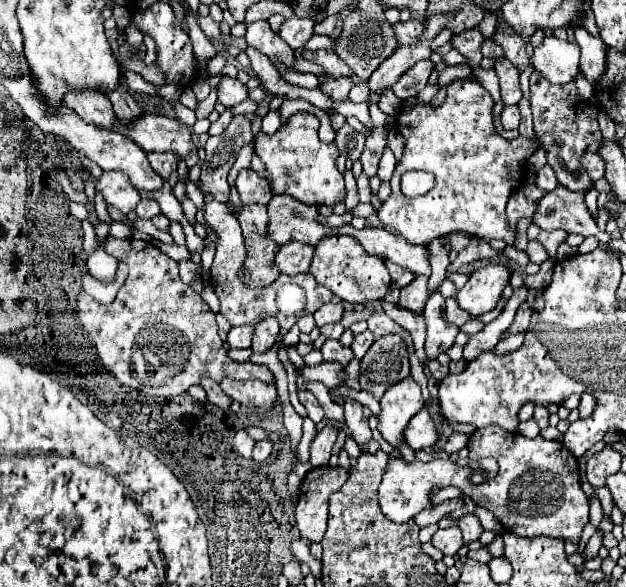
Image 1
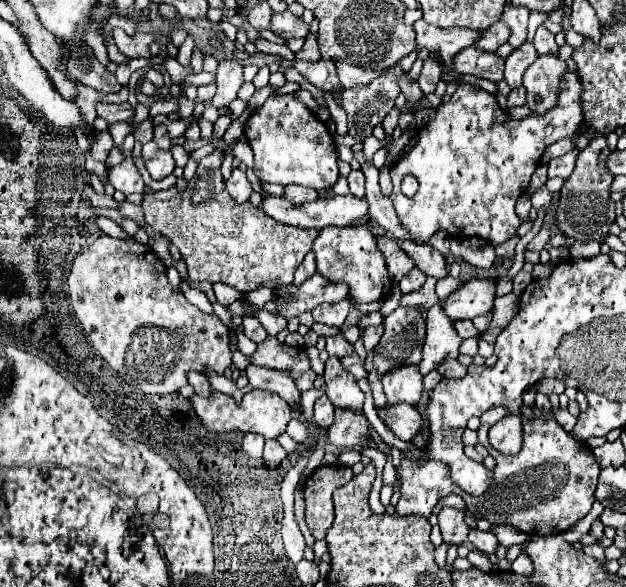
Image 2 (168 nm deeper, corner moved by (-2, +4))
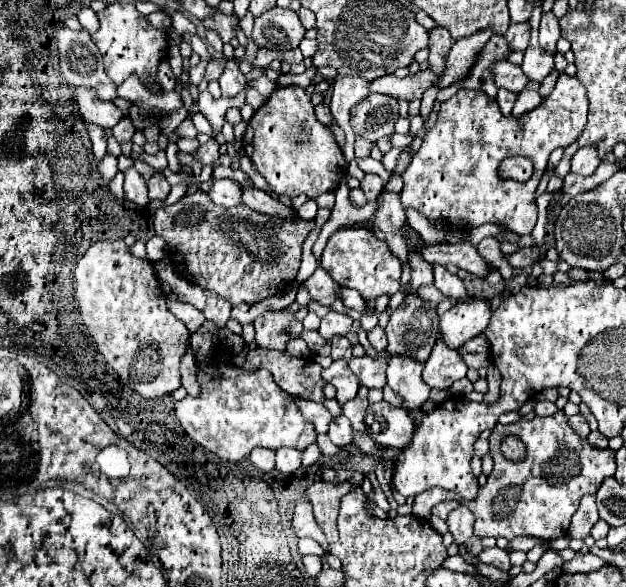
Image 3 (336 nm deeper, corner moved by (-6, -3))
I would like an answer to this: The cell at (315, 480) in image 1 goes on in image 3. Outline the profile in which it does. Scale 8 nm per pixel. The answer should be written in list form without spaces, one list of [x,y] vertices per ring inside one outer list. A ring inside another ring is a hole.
[[[316,481],[316,483],[312,483],[312,485],[306,487],[306,497],[308,497],[310,505],[312,505],[314,519],[320,525],[320,529],[324,531],[328,543],[336,543],[338,541],[336,517],[338,517],[340,499],[348,491],[352,491],[350,483],[332,485],[328,481]]]

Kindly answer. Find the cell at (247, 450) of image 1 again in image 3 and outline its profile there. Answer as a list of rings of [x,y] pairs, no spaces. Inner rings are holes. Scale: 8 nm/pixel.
[[[254,449],[250,455],[252,465],[256,465],[262,471],[272,471],[274,469],[274,451],[272,449]]]

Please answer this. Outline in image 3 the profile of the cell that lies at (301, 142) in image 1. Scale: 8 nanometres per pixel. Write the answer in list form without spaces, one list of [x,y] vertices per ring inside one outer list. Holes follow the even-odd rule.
[[[296,85],[278,87],[268,97],[268,101],[252,115],[246,135],[244,135],[244,151],[250,157],[250,161],[254,163],[256,171],[270,183],[270,187],[276,195],[296,197],[296,195],[304,193],[310,199],[314,199],[320,193],[334,191],[346,173],[346,159],[334,139],[334,133],[316,119],[314,105],[310,103],[308,93]]]

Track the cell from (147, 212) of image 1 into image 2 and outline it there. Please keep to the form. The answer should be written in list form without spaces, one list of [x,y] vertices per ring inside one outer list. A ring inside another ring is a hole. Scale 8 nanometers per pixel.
[[[216,148],[212,154],[202,158],[194,178],[188,182],[188,188],[182,194],[176,192],[176,186],[170,190],[144,194],[142,208],[146,214],[146,222],[154,230],[168,236],[178,246],[178,250],[188,266],[188,276],[192,282],[200,282],[200,280],[224,282],[228,286],[238,288],[240,292],[250,292],[260,286],[274,290],[280,284],[290,284],[294,280],[294,272],[296,272],[298,264],[302,262],[306,252],[312,250],[312,242],[318,236],[318,230],[290,228],[288,224],[278,224],[274,218],[266,216],[250,201],[244,204],[234,202],[224,186],[224,178],[220,172],[222,160],[224,160],[224,152],[220,148]]]

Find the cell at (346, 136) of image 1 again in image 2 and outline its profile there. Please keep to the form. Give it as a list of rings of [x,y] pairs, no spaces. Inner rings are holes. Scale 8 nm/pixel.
[[[396,64],[370,84],[344,90],[342,100],[344,110],[348,114],[350,136],[368,138],[372,134],[374,124],[378,124],[394,108],[394,100],[400,94],[398,76],[402,74],[402,66]]]

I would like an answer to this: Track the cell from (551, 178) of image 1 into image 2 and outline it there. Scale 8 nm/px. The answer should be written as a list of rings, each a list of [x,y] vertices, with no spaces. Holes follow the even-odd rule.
[[[570,150],[570,152],[568,152],[568,154],[564,154],[564,156],[552,158],[552,160],[550,160],[550,164],[548,164],[548,178],[554,178],[554,176],[568,178],[568,176],[570,176],[570,172],[574,170],[576,156],[578,156],[578,150]]]

